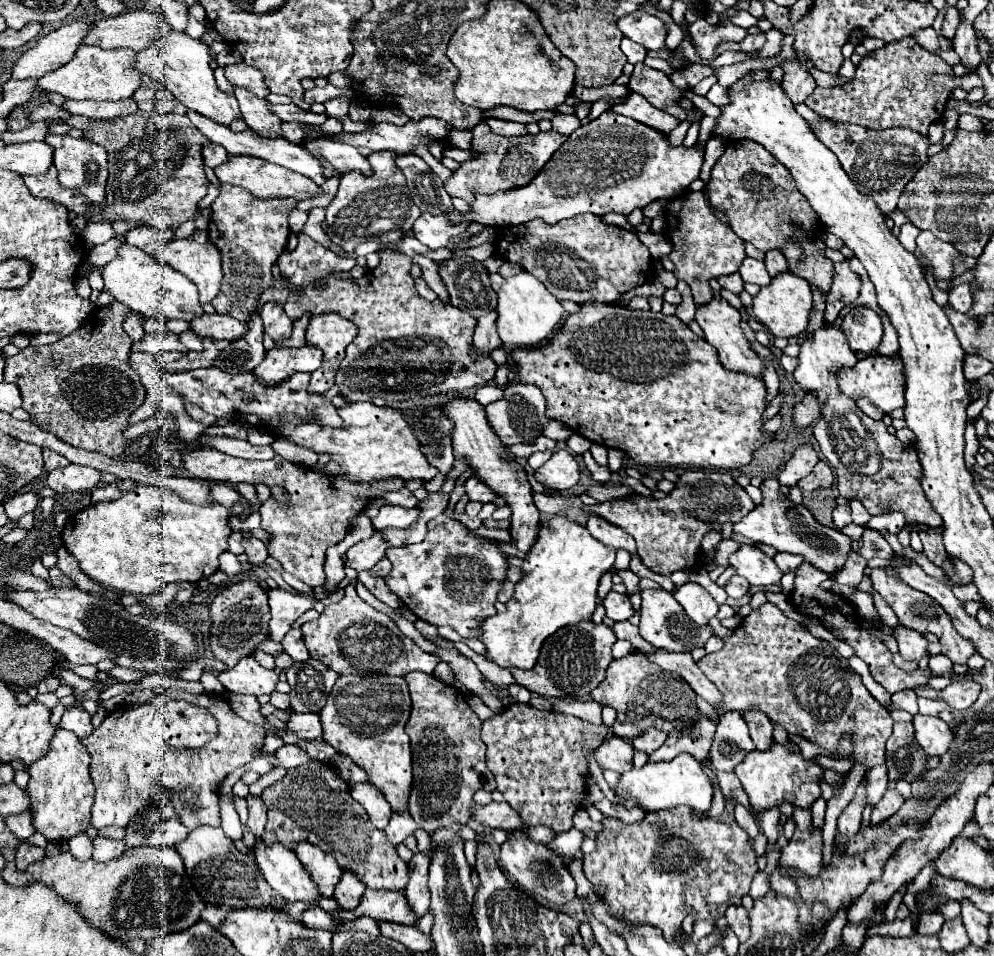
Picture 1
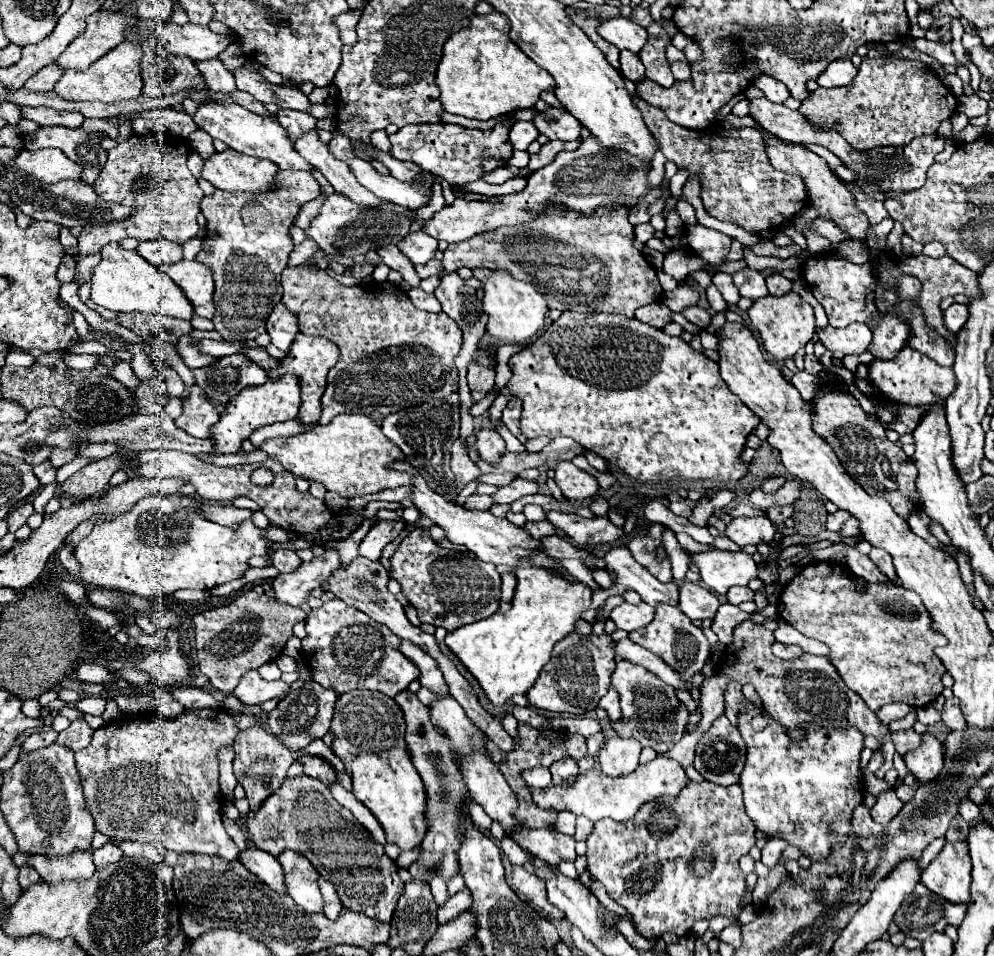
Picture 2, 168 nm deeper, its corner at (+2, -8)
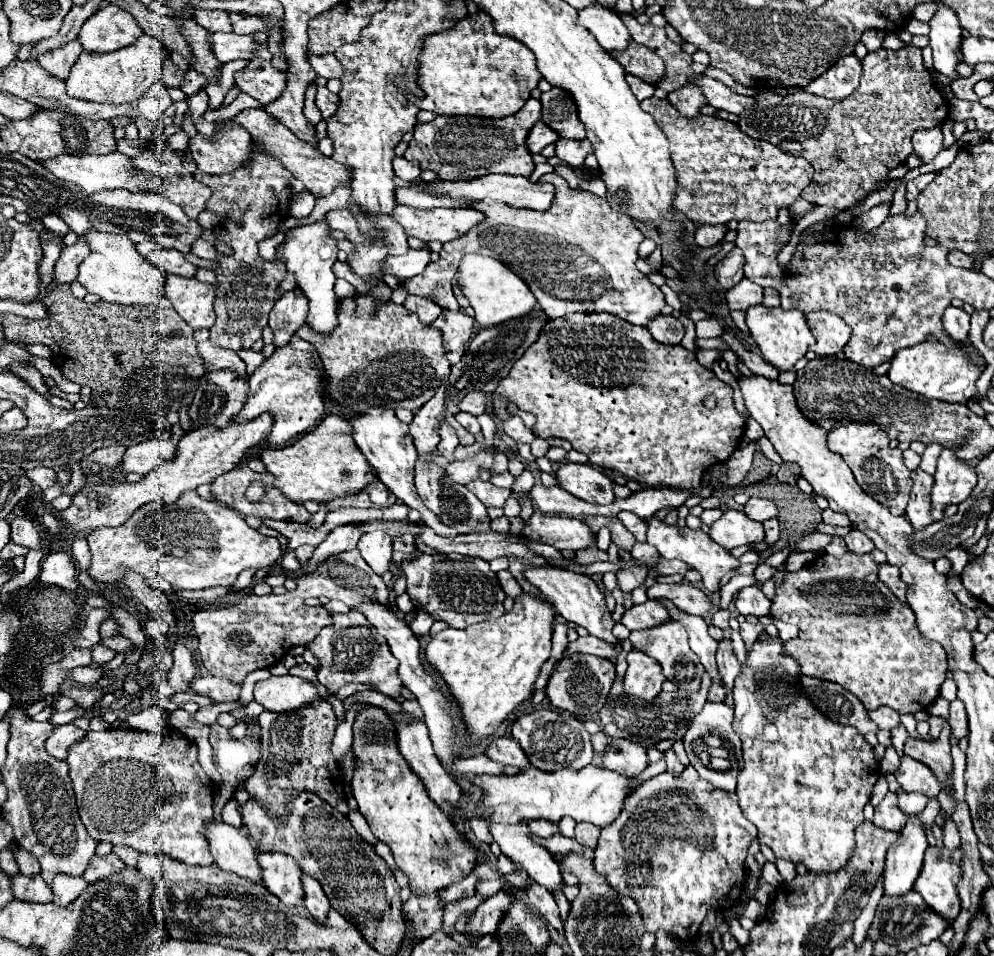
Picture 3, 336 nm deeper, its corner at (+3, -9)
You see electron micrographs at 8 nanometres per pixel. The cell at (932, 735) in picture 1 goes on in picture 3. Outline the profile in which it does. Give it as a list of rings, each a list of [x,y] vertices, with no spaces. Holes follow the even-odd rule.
[[[904,755],[894,775],[896,775],[900,789],[906,793],[918,791],[926,797],[938,797],[938,793],[940,793],[940,785],[938,785],[936,775],[924,763],[914,761],[912,757]]]

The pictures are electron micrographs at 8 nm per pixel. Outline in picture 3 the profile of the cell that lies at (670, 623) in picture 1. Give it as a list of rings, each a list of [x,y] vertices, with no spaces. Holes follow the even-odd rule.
[[[668,621],[668,623],[662,623],[662,625],[652,627],[652,629],[644,629],[644,631],[632,631],[630,641],[632,641],[634,649],[642,649],[650,657],[654,657],[662,665],[664,677],[668,681],[672,681],[678,689],[694,691],[694,693],[700,689],[704,667],[702,667],[700,659],[696,657],[696,653],[690,649],[686,629],[678,621]]]

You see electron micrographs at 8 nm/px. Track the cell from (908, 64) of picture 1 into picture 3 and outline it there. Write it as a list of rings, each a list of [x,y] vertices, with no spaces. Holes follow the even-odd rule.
[[[912,44],[896,51],[878,49],[862,59],[864,71],[860,77],[860,87],[850,97],[842,101],[832,101],[810,95],[806,91],[788,93],[786,97],[766,91],[756,99],[756,105],[752,109],[746,109],[738,117],[738,127],[752,139],[768,141],[790,155],[810,161],[810,165],[814,167],[814,179],[802,191],[802,197],[806,201],[830,205],[836,209],[848,209],[878,181],[882,181],[888,171],[896,169],[906,161],[906,157],[912,153],[912,135],[916,129],[934,127],[948,119],[948,103],[936,89],[936,83],[924,69],[922,61],[922,51]]]

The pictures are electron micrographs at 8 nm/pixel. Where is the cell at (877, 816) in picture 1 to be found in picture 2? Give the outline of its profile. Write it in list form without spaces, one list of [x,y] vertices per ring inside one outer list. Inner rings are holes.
[[[885,790],[877,796],[875,806],[871,808],[871,816],[879,824],[887,824],[899,810],[903,808],[903,802],[895,796],[893,790]]]

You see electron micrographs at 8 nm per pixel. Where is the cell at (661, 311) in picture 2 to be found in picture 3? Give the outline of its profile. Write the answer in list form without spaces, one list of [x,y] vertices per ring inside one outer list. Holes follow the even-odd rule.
[[[658,315],[656,319],[650,321],[650,333],[656,341],[664,343],[664,345],[680,345],[682,337],[684,337],[684,325],[674,319],[672,315],[664,317],[664,315]]]

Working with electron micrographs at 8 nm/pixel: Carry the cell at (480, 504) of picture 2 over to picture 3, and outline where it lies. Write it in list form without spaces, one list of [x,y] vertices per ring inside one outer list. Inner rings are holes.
[[[480,479],[468,483],[466,489],[472,491],[486,507],[502,507],[504,501],[510,497],[510,489],[500,489],[490,481],[480,481]]]

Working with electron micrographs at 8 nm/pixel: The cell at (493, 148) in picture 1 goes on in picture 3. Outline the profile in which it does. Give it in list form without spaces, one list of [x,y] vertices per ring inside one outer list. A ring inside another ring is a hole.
[[[560,139],[556,143],[556,155],[564,161],[568,161],[570,165],[576,165],[576,167],[582,167],[584,165],[584,159],[594,153],[592,149],[592,143],[588,139],[582,139],[582,141],[574,141],[574,139]]]

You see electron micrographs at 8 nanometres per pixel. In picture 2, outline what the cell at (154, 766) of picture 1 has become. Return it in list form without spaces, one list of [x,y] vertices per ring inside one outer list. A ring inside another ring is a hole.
[[[223,708],[185,710],[175,718],[121,718],[95,730],[91,744],[75,752],[95,828],[109,838],[151,842],[173,852],[217,854],[235,860],[239,850],[221,822],[219,750],[231,748],[237,732],[237,722]]]

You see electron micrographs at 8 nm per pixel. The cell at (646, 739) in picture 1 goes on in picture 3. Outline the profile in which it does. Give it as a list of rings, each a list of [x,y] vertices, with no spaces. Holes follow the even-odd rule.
[[[704,675],[704,685],[698,693],[688,693],[688,691],[680,691],[680,689],[674,693],[662,691],[656,697],[656,701],[640,701],[638,697],[636,699],[626,697],[626,693],[622,693],[618,697],[610,695],[608,701],[604,703],[604,709],[600,709],[600,713],[598,713],[602,731],[608,733],[612,739],[624,737],[624,739],[642,743],[646,749],[656,747],[658,751],[668,751],[668,749],[672,749],[674,741],[682,739],[684,733],[688,731],[692,717],[706,703],[708,689],[710,689],[710,677]]]

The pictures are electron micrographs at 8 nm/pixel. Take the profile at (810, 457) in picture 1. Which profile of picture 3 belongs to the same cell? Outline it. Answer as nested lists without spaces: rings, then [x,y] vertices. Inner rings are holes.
[[[758,497],[748,499],[748,503],[744,505],[742,511],[744,511],[750,519],[760,521],[760,523],[764,523],[764,521],[768,521],[768,519],[772,519],[772,517],[778,515],[778,509],[776,509],[776,505],[774,505],[772,501],[768,501],[768,499],[758,499]]]

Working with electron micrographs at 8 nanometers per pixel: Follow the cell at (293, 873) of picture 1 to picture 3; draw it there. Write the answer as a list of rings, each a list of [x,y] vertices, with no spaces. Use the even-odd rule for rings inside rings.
[[[212,819],[208,825],[204,825],[204,835],[208,837],[208,849],[214,857],[214,863],[220,869],[260,883],[256,849],[252,841],[246,839],[236,827]]]

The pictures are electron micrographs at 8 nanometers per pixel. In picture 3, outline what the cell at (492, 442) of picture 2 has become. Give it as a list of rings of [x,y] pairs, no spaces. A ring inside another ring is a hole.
[[[494,449],[482,451],[482,453],[470,457],[470,459],[466,459],[466,461],[454,461],[454,463],[450,463],[450,465],[446,467],[446,475],[448,475],[452,481],[460,483],[460,485],[466,485],[466,483],[478,479],[478,475],[480,475],[480,473],[478,473],[478,467],[482,467],[482,465],[488,467],[488,469],[492,467],[492,463],[494,463],[492,451],[494,451]]]

